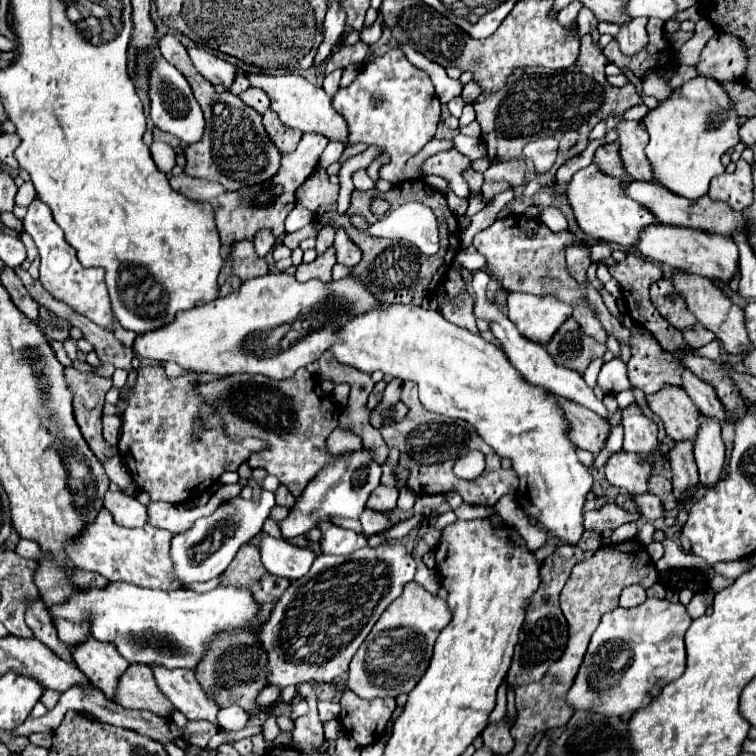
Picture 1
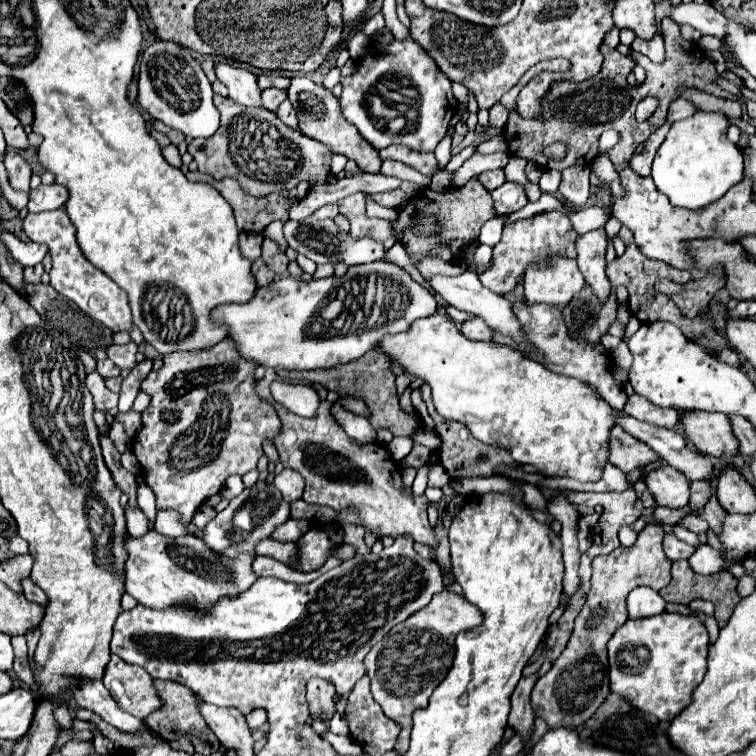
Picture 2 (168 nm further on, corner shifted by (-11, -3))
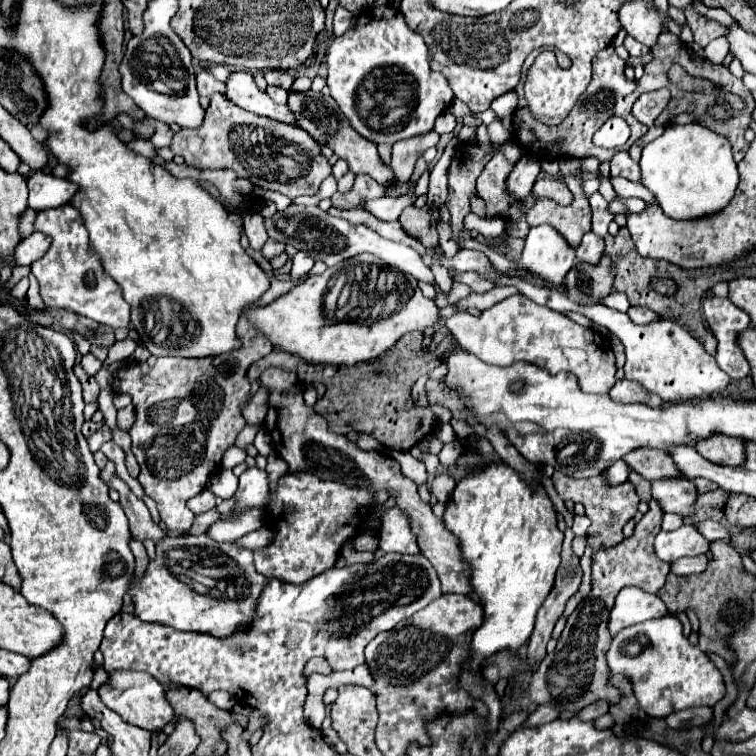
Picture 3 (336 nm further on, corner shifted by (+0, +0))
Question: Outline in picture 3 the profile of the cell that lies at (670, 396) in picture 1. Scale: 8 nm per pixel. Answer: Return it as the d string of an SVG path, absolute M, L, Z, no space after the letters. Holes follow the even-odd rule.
M727 435L709 437L707 441L701 441L695 449L705 459L709 459L711 463L717 463L717 465L737 467L737 465L745 463L745 445L743 445L743 441L727 437Z

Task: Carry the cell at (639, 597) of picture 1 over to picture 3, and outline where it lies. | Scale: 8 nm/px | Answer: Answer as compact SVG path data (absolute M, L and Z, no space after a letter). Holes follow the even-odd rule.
M625 587L619 591L615 605L609 615L609 633L615 637L621 629L637 625L647 619L663 617L667 613L665 603L651 593L645 593L639 587Z

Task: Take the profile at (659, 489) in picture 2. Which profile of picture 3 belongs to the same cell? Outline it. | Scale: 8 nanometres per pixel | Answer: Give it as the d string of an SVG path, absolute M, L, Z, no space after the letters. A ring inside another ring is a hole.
M661 479L653 481L653 497L661 503L665 513L689 517L693 515L699 491L691 479Z

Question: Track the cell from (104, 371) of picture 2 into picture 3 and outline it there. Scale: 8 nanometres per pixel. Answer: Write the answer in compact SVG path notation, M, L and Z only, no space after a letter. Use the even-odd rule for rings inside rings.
M87 353L87 355L81 357L81 367L83 367L89 375L95 375L95 373L101 369L101 361L99 361L95 355Z

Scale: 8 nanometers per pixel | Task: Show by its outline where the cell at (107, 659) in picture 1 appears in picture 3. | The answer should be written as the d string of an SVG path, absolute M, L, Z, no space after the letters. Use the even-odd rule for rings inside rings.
M115 671L111 673L111 681L99 689L101 701L115 713L125 719L125 723L147 729L147 731L163 731L167 723L173 721L173 707L165 697L163 685L155 681L149 673L141 671Z

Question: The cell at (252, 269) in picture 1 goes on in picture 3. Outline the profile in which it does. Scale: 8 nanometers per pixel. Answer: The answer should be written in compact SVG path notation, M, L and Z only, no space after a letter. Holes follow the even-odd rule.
M267 241L263 246L262 253L269 260L285 251L285 244L279 241Z

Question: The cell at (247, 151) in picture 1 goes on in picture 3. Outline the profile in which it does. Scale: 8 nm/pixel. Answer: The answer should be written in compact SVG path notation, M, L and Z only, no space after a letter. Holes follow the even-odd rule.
M213 97L211 105L209 105L209 109L205 113L203 125L197 127L197 129L181 129L179 133L175 133L173 141L171 141L171 151L175 155L181 155L187 165L193 165L193 167L199 167L199 169L223 169L223 167L229 167L239 177L245 177L245 179L253 181L253 185L283 193L283 195L287 195L291 199L297 197L297 195L315 195L319 191L321 181L327 175L331 175L331 165L321 155L321 149L319 149L317 141L313 141L311 137L309 137L309 143L303 141L301 137L307 137L307 133L301 131L301 129L297 133L287 135L287 137L283 133L277 135L271 125L277 125L277 123L269 121L267 117L259 117L255 113L243 111L241 107L233 105L227 97Z

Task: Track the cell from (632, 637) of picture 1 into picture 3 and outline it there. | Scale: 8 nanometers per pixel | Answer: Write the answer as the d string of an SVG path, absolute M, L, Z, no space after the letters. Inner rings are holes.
M673 613L623 629L613 637L607 663L611 673L623 673L631 679L639 705L651 717L667 717L669 713L699 705L715 707L725 697L723 675L701 649L685 639L683 625Z

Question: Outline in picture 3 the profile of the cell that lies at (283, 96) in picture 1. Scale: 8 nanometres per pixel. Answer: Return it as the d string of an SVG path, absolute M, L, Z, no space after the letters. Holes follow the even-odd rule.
M307 91L307 93L289 93L289 107L297 115L299 127L305 129L321 145L331 147L333 153L339 159L345 159L349 163L349 169L355 175L367 173L379 185L391 185L395 181L393 169L387 163L381 161L381 157L377 153L377 145L371 143L371 141L365 141L365 137L361 137L355 129L351 129L347 117L341 113L339 105L331 97L325 97L323 93L313 93L313 91Z

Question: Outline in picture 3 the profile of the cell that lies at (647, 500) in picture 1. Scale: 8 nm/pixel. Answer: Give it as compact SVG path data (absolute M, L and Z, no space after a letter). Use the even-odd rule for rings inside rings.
M701 521L697 523L697 531L707 539L707 541L717 541L717 539L731 539L731 533L725 525L721 525L719 521Z

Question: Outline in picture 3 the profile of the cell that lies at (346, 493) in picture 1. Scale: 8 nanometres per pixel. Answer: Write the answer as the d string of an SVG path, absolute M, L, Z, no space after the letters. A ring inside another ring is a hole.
M261 527L261 529L251 531L251 533L247 533L245 537L237 539L235 545L243 545L243 549L255 551L255 549L261 549L261 547L269 545L269 543L273 541L273 537L275 537L275 533L273 533L269 527Z

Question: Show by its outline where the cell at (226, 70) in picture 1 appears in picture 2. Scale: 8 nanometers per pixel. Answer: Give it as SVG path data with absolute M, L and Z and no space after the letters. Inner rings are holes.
M226 62L214 66L218 80L230 90L230 98L242 106L260 106L260 88L256 76L246 68L236 68Z

